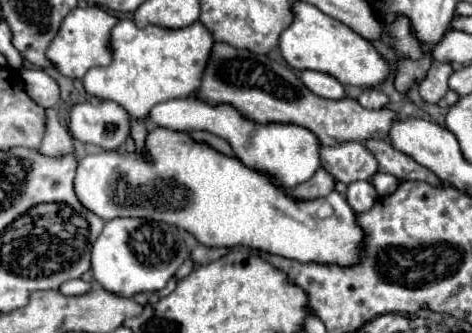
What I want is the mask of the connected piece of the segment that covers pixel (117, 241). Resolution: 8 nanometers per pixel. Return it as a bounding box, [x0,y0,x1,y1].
[92,218,188,298]

